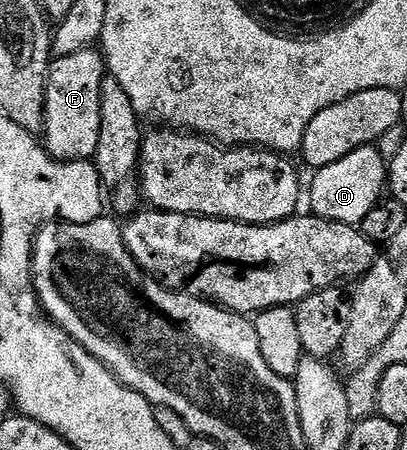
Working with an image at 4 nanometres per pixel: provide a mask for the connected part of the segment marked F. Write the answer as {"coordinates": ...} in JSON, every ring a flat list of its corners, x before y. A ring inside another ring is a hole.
{"coordinates":[[97,48,62,58,54,57,45,77,45,124,43,145,60,162,87,162,96,159,101,123,101,89,107,77,105,59]]}

